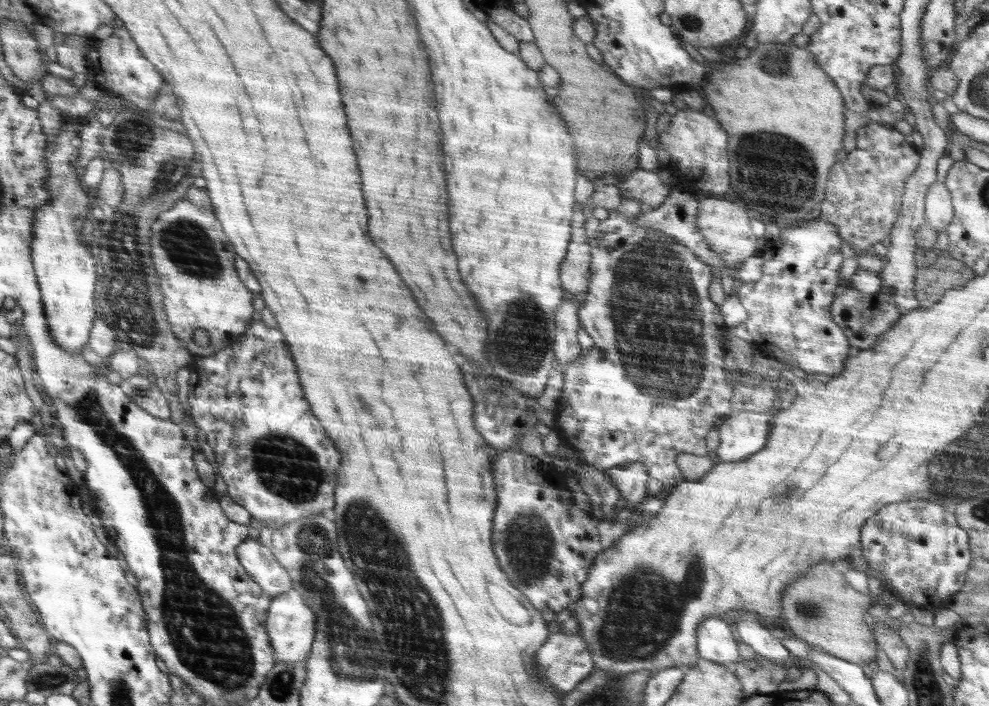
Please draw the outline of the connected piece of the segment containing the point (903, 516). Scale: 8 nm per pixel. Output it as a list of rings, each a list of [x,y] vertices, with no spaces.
[[[912,499],[904,502],[890,503],[878,510],[878,513],[874,517],[871,517],[861,529],[860,554],[865,557],[865,560],[868,562],[868,565],[870,565],[872,570],[884,574],[886,577],[884,583],[897,599],[902,600],[906,604],[916,605],[920,608],[931,610],[932,612],[941,608],[948,608],[951,598],[954,597],[954,594],[957,594],[960,591],[960,588],[964,585],[967,579],[966,572],[968,568],[970,568],[971,560],[973,558],[973,555],[969,550],[969,537],[967,536],[967,532],[958,527],[952,510],[944,508],[940,503],[928,501],[928,499]]]

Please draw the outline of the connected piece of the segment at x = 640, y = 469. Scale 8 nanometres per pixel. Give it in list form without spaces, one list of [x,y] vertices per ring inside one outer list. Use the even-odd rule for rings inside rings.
[[[634,462],[625,467],[604,469],[610,475],[610,482],[620,491],[620,498],[632,504],[646,501],[648,468],[642,462]]]

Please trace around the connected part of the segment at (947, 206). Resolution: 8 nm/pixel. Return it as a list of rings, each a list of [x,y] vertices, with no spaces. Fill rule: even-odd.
[[[936,182],[928,188],[925,196],[925,215],[927,223],[937,231],[945,231],[945,227],[954,218],[951,194],[944,183]]]

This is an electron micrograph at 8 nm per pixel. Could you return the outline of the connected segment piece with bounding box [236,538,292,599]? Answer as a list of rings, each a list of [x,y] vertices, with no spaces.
[[[256,538],[244,540],[237,548],[236,555],[249,576],[271,599],[289,592],[292,587],[286,568]]]

